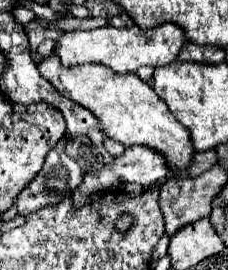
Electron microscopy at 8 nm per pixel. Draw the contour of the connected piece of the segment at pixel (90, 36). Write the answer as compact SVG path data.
M161 23L147 31L143 31L137 25L119 27L119 29L105 25L105 27L91 29L91 31L65 33L55 43L55 53L59 55L65 67L83 65L83 63L101 63L105 67L111 67L117 73L135 73L143 65L161 67L161 65L173 63L185 43L187 39L181 35L181 27L177 27L177 23Z

